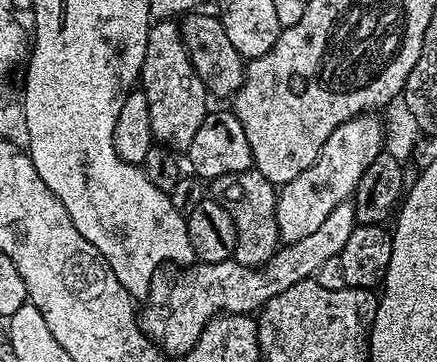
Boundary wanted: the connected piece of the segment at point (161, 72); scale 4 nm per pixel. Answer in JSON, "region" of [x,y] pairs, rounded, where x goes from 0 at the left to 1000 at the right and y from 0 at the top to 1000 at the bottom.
{"region":[[[382,50],[350,61],[341,72],[334,157],[320,193],[316,229],[334,257],[334,279],[343,290],[343,356],[350,387],[394,412],[428,412],[435,390],[444,390],[444,367],[453,356],[453,345],[462,345],[462,334],[481,312],[481,293],[476,296],[481,265],[467,240],[462,213],[453,213],[453,202],[444,191],[435,146],[426,135],[421,105],[412,88],[410,61]]]}

